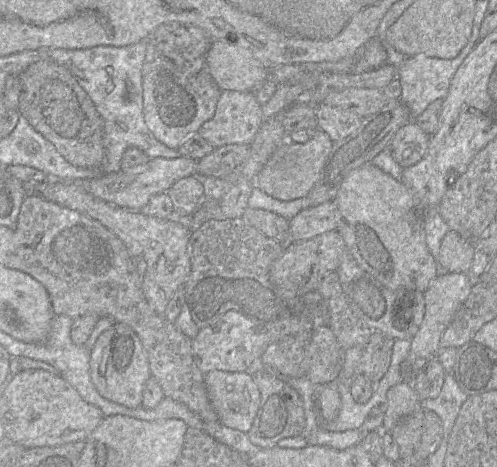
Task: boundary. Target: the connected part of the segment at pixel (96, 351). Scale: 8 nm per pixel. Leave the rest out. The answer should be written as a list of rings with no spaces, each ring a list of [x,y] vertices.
[[[115,323],[98,337],[90,350],[89,368],[91,381],[103,398],[131,409],[141,406],[151,372],[147,353],[128,325]]]

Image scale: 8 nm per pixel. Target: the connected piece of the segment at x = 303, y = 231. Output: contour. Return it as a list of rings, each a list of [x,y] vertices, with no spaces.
[[[327,201],[307,207],[289,220],[289,241],[309,240],[332,230],[337,230],[336,208],[333,201]]]

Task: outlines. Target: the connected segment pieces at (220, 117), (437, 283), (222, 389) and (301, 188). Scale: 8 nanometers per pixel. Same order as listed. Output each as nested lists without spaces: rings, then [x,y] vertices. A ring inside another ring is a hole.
[[[222,91],[213,117],[197,133],[213,148],[251,144],[264,122],[261,108],[252,91]]]
[[[452,273],[437,275],[424,291],[425,315],[417,332],[410,339],[411,347],[408,357],[430,359],[437,355],[440,339],[455,314],[465,302],[471,291],[474,278],[469,273]]]
[[[213,370],[205,377],[207,396],[223,425],[247,433],[258,412],[261,395],[248,372]]]
[[[316,130],[315,135],[304,143],[292,143],[286,140],[257,175],[254,186],[281,201],[307,197],[320,178],[332,145],[333,141],[322,130]]]

